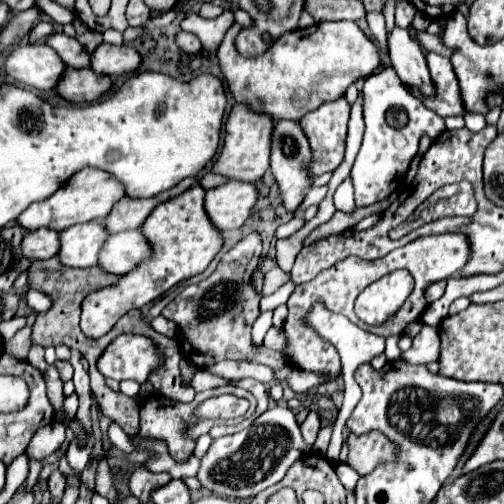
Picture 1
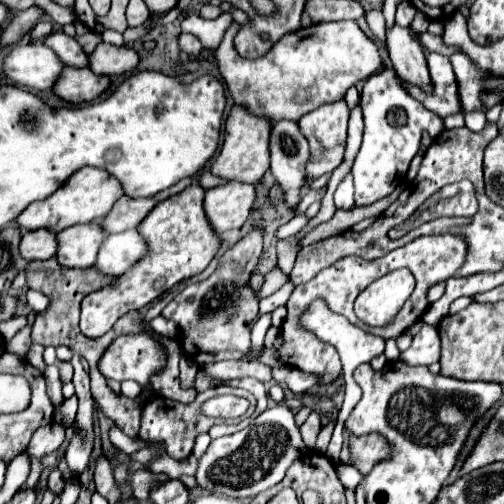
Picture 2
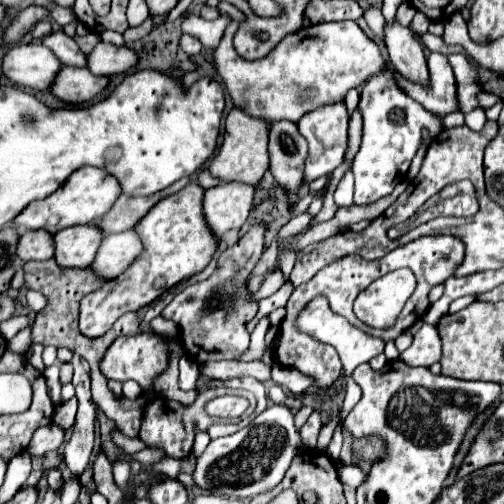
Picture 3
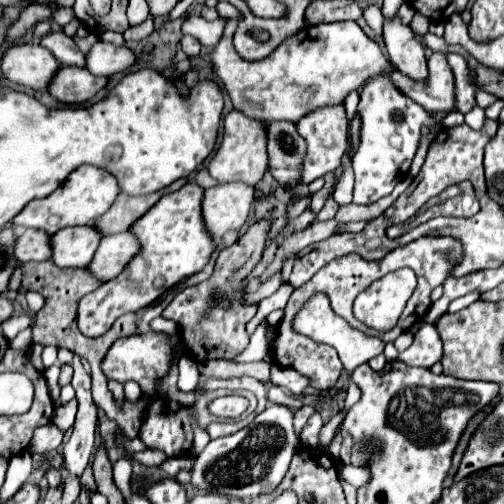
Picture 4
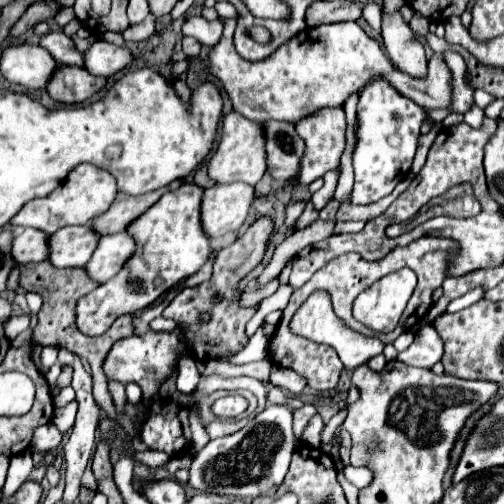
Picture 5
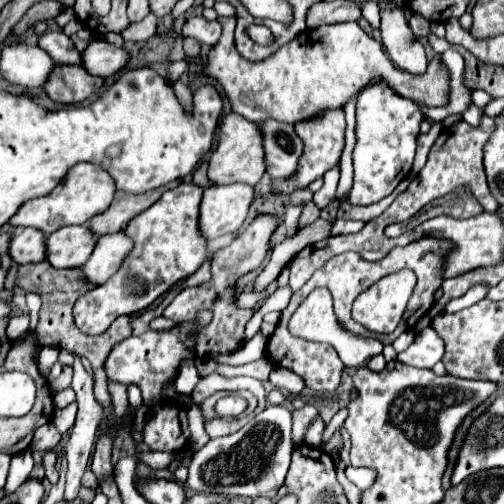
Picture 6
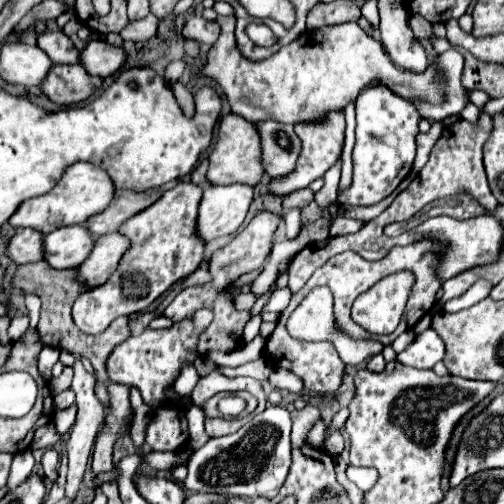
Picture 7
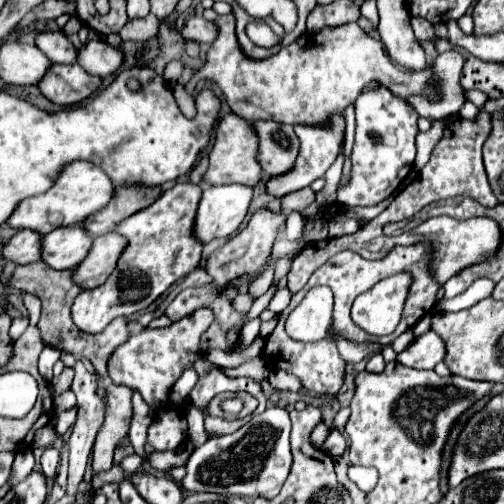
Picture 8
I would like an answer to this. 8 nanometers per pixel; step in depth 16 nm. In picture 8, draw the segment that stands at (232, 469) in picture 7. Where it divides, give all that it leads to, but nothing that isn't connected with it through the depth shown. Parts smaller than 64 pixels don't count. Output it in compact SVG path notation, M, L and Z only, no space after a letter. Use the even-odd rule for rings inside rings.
M270 406L246 422L238 432L210 438L204 446L196 448L186 462L182 488L188 492L274 498L290 472L290 464L290 414L280 406Z

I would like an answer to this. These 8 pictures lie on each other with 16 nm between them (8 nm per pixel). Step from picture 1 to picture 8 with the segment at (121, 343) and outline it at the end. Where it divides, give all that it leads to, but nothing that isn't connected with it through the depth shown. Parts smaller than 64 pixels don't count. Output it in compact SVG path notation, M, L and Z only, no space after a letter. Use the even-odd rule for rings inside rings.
M198 310L190 320L176 322L170 328L158 328L158 330L146 328L138 336L130 336L124 344L120 344L112 352L112 356L108 360L108 376L112 378L112 382L124 384L128 388L136 388L150 408L166 406L168 390L180 378L182 370L186 366L192 366L196 362L196 358L200 356L198 354L198 336L202 330L206 330L204 316L210 316L210 310Z

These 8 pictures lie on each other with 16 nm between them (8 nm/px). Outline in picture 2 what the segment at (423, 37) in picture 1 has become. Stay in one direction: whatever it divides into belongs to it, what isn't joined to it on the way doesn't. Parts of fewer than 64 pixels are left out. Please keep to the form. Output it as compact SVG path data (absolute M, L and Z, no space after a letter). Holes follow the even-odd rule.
M412 30L412 34L420 40L420 44L422 44L426 50L438 52L438 54L444 54L444 56L450 56L450 54L452 54L452 48L448 48L448 46L442 42L440 36L432 36L432 34L416 34L414 30Z

